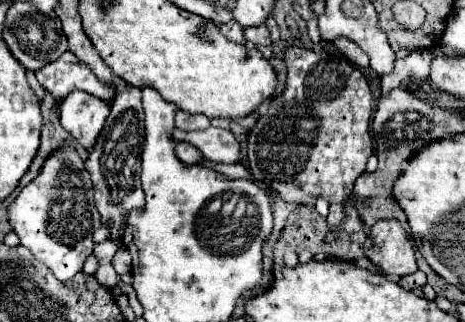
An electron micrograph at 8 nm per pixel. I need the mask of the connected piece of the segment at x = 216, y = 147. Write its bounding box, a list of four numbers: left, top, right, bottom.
[174,128,242,164]

